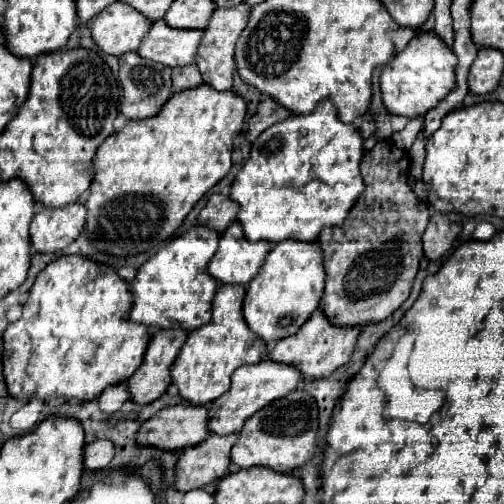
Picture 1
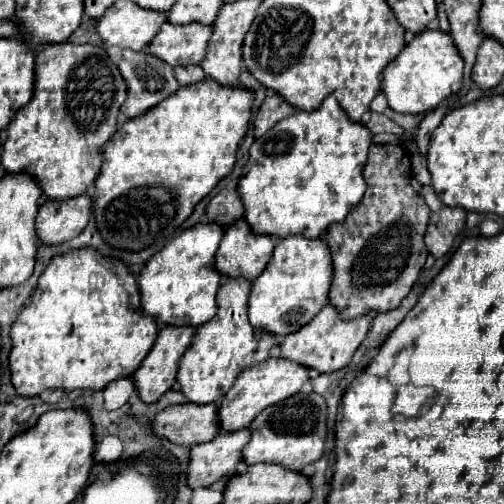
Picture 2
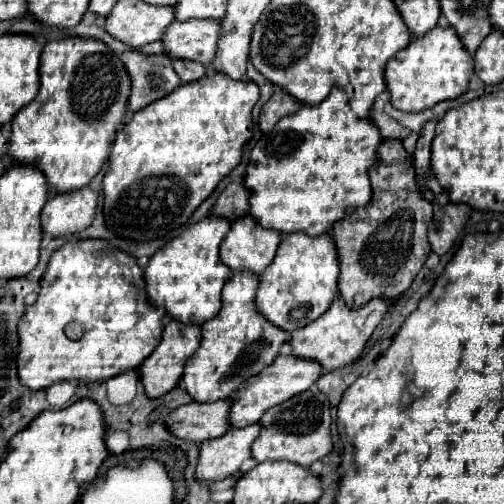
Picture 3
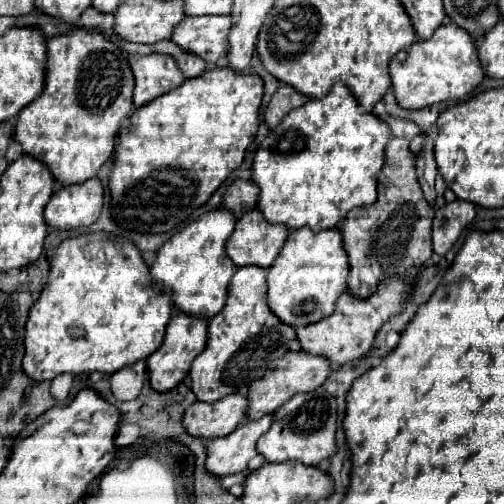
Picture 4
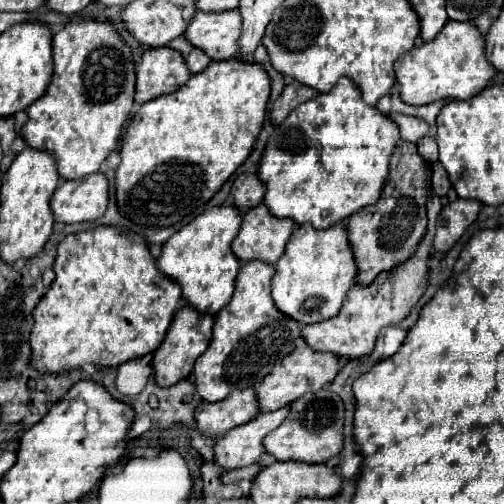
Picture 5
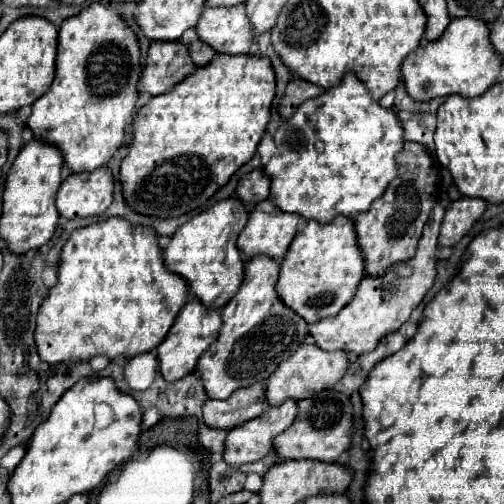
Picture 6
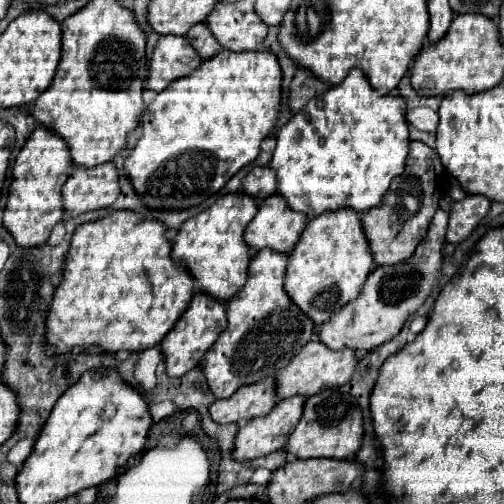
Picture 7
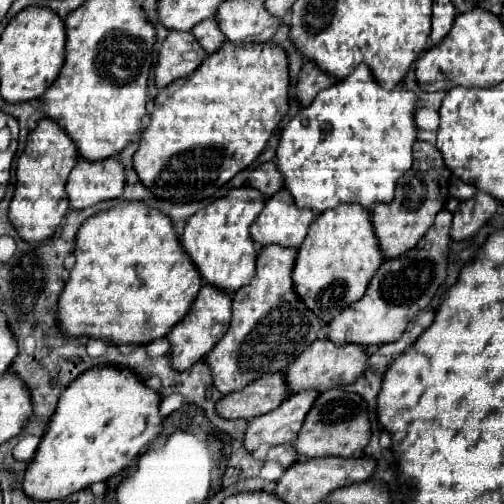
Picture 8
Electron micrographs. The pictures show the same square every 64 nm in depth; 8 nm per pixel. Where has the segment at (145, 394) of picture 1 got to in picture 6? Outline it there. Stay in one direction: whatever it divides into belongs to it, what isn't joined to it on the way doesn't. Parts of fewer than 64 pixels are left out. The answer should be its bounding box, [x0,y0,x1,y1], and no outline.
[156,298,222,382]

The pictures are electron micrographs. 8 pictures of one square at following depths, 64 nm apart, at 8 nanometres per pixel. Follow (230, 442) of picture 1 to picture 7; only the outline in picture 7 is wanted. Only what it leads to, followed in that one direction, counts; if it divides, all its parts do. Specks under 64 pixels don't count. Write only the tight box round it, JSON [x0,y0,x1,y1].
[234,396,306,460]

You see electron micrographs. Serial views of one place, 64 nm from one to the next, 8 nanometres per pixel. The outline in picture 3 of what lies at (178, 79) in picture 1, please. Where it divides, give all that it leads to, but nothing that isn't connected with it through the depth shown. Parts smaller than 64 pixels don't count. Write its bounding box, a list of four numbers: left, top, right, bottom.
[172,58,206,82]

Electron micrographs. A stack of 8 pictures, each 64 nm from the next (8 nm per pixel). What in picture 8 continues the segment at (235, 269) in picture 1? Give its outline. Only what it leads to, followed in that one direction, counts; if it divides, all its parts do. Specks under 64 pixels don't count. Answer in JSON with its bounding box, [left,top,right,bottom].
[250,188,316,246]

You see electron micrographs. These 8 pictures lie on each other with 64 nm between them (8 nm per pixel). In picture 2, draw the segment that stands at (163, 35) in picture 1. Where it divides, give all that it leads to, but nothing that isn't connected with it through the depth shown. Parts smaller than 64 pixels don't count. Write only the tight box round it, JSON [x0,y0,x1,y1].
[150,22,212,66]

